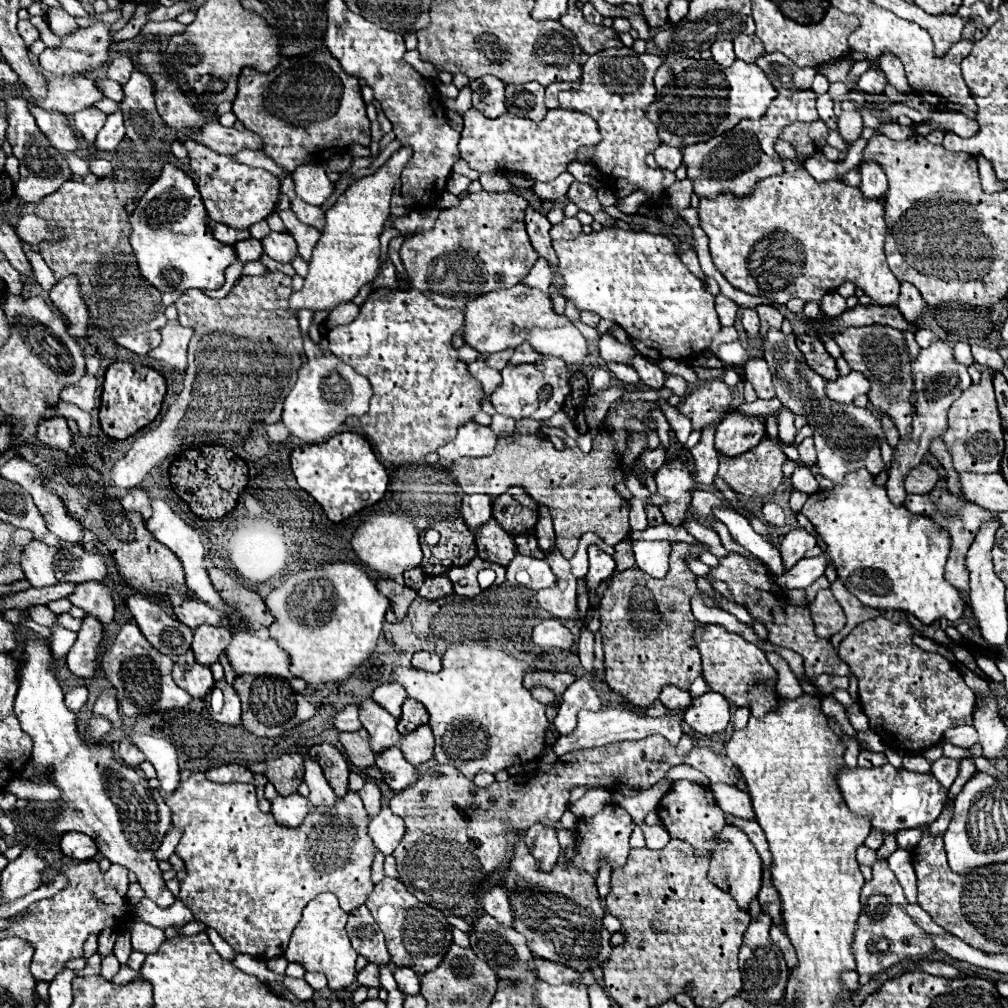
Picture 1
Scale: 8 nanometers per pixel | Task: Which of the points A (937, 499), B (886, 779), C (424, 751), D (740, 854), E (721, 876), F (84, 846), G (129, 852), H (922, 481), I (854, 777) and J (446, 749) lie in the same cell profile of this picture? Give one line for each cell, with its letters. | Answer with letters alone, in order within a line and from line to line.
A
B I
C
D E
F
G
H
J

